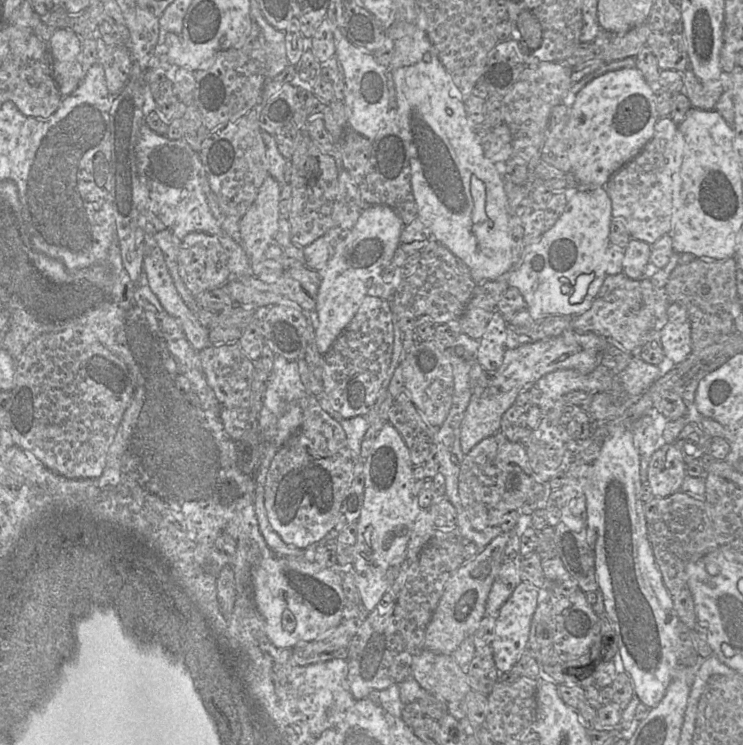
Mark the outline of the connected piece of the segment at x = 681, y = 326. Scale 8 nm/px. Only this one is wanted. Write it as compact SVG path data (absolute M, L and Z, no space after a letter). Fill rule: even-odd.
M669 303L659 338L665 357L675 365L683 362L692 352L690 321L683 305Z

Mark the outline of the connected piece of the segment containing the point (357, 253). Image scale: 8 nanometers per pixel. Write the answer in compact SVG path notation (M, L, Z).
M368 205L346 237L333 248L326 266L319 271L321 282L316 308L309 313L309 323L314 327L314 340L322 356L351 322L371 287L377 282L383 282L382 274L400 245L404 226L391 207Z

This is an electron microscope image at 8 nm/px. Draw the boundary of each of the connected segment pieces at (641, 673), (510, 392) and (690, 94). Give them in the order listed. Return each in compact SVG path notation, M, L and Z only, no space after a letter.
M607 424L607 437L598 457L591 464L591 474L585 479L587 540L594 552L598 588L603 594L605 614L610 618L617 637L623 670L630 677L634 694L640 702L653 709L665 696L677 674L679 619L648 539L644 503L641 500L639 456L633 435L625 426L616 425Z
M567 330L557 337L506 349L499 369L489 376L485 388L473 393L467 406L460 432L463 454L468 454L480 441L499 432L501 417L515 404L518 394L533 387L544 375L560 369L590 373L600 364L600 335L594 332Z
M688 68L683 73L684 93L691 107L701 110L714 110L720 96L727 89L727 83L724 79L718 79L708 82L700 81Z

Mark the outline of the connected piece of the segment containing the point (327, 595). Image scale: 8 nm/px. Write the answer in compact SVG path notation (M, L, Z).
M265 549L252 575L252 589L254 602L265 623L265 633L278 648L291 650L301 642L313 641L343 620L345 597L341 573L302 557Z

